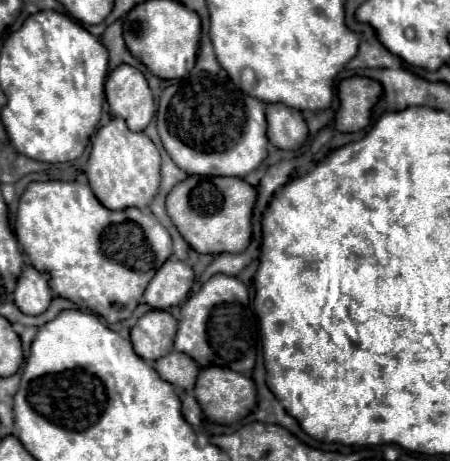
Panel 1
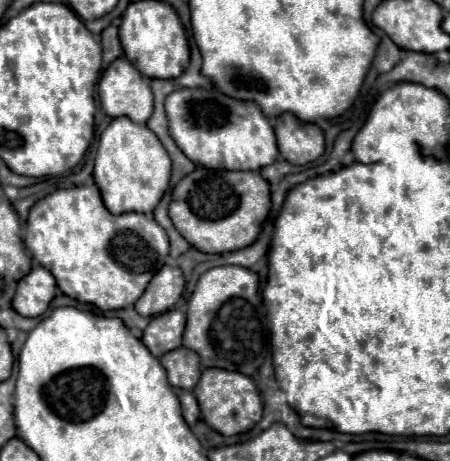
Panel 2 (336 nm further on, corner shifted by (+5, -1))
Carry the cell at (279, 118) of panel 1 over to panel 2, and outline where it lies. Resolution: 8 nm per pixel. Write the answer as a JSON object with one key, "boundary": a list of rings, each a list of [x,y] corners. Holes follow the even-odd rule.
{"boundary":[[[292,113],[276,117],[280,155],[292,165],[306,165],[324,153],[324,133],[314,123],[302,123]]]}

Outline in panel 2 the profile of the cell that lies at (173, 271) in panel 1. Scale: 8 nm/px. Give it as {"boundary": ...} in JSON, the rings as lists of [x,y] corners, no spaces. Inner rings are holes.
{"boundary":[[[164,265],[148,283],[144,295],[136,301],[136,311],[144,317],[160,315],[176,305],[184,291],[184,275],[178,267]]]}

